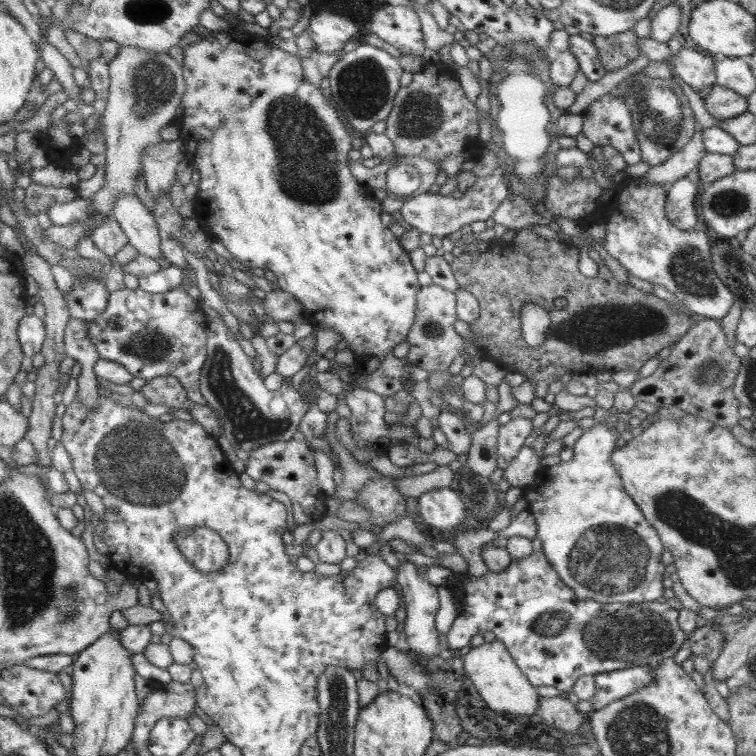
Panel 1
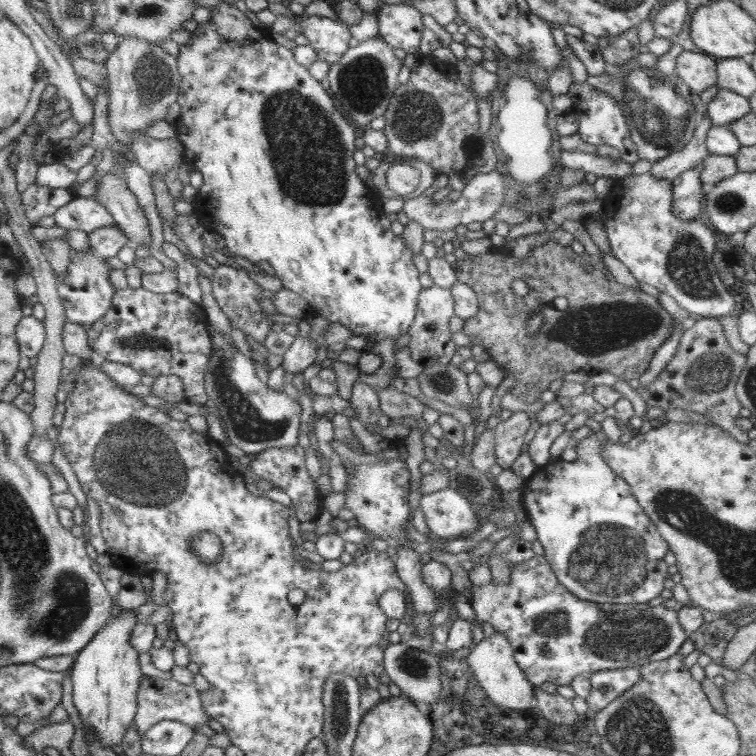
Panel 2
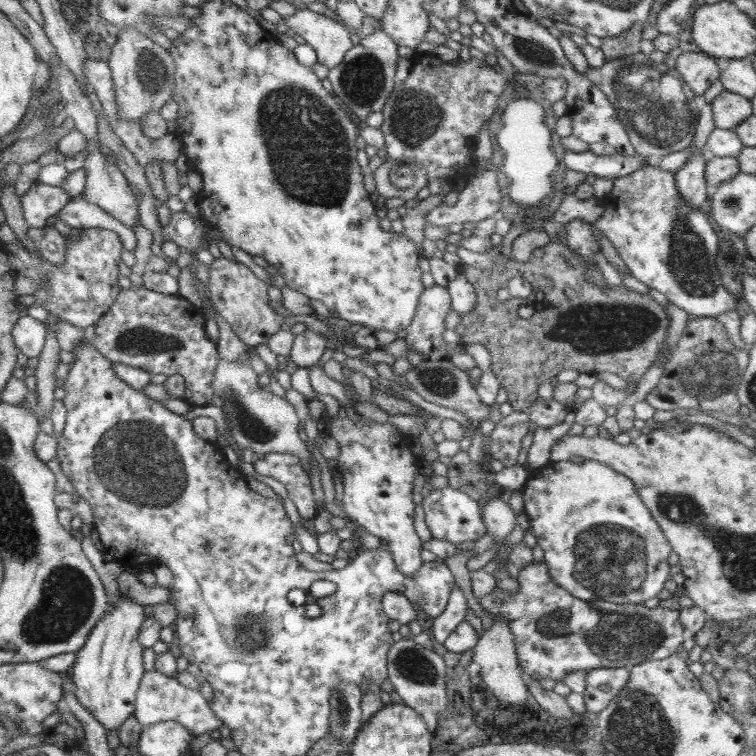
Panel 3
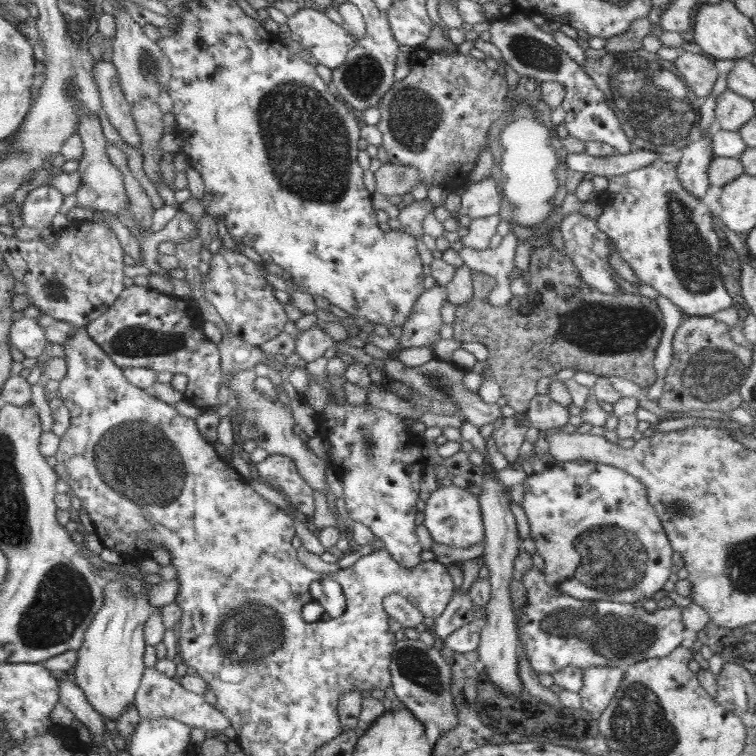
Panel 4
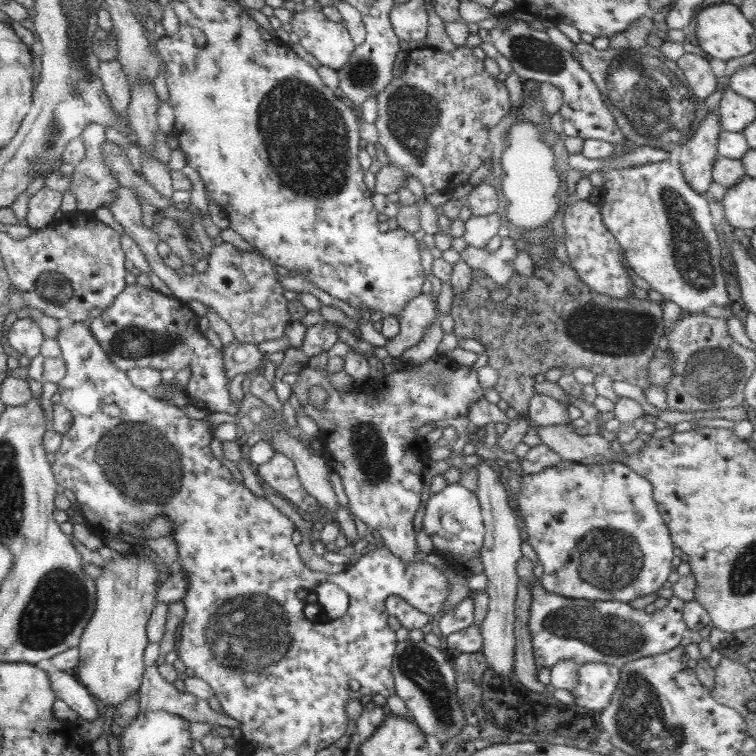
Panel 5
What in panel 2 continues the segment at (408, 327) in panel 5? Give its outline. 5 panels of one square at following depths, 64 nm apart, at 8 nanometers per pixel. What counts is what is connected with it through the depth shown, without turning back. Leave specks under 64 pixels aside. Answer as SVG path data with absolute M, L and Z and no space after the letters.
M434 285L432 288L424 288L420 292L416 316L407 332L410 335L409 349L413 361L428 367L451 362L457 344L453 341L453 332L450 331L448 322L454 315L454 300L450 289Z

